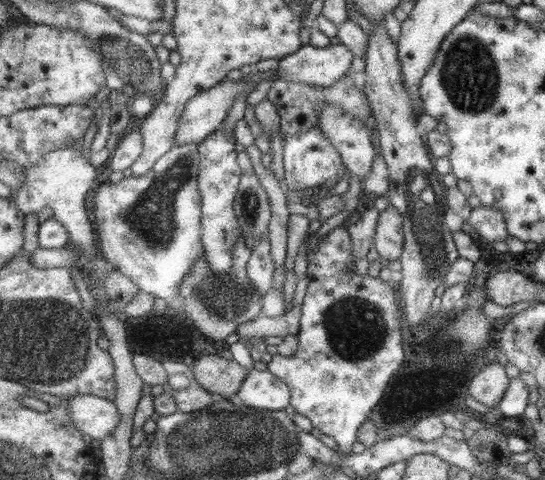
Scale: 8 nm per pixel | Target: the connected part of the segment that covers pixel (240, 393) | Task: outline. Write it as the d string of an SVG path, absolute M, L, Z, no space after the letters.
M248 370L234 397L244 406L271 411L286 408L290 401L290 389L267 370Z

